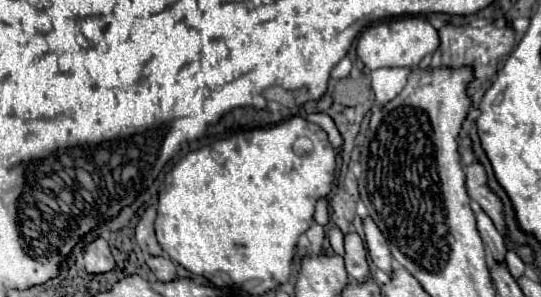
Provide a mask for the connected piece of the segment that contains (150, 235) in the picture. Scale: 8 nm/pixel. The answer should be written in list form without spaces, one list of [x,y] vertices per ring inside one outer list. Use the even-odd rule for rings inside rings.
[[[147,207],[143,217],[137,223],[137,243],[141,247],[141,251],[149,253],[149,255],[163,255],[163,249],[159,245],[159,241],[155,239],[155,229],[153,229],[153,221],[155,221],[155,209]]]

